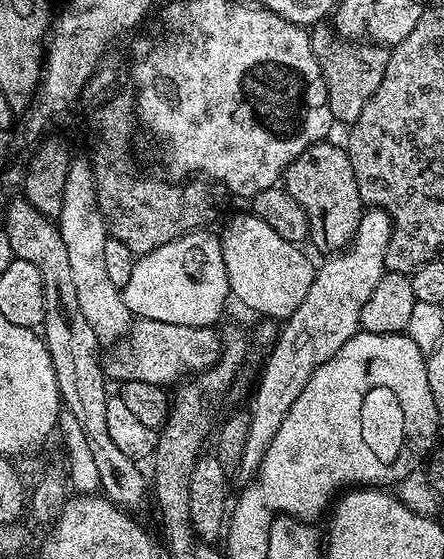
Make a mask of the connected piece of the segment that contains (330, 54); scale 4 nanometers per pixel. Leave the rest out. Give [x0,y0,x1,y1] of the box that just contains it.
[312,23,390,127]

